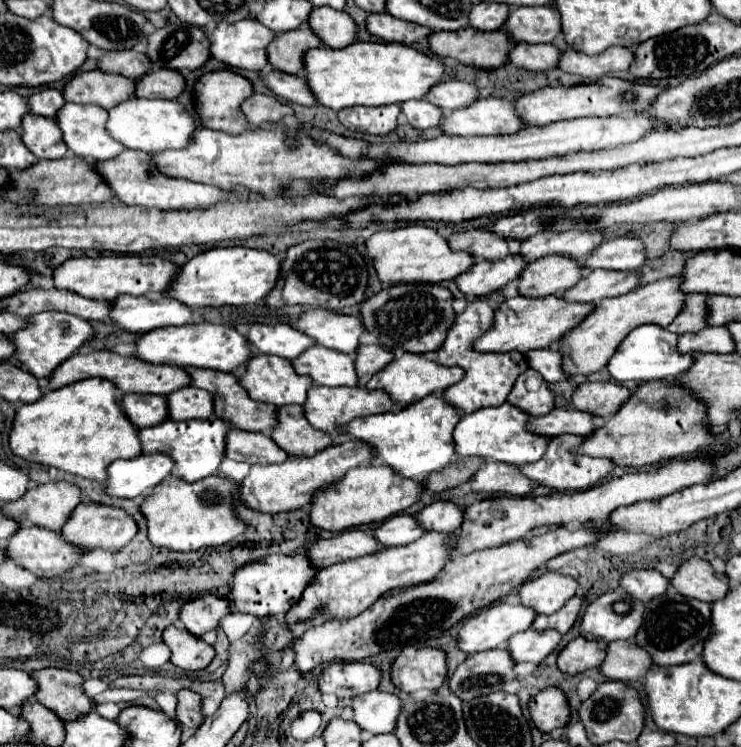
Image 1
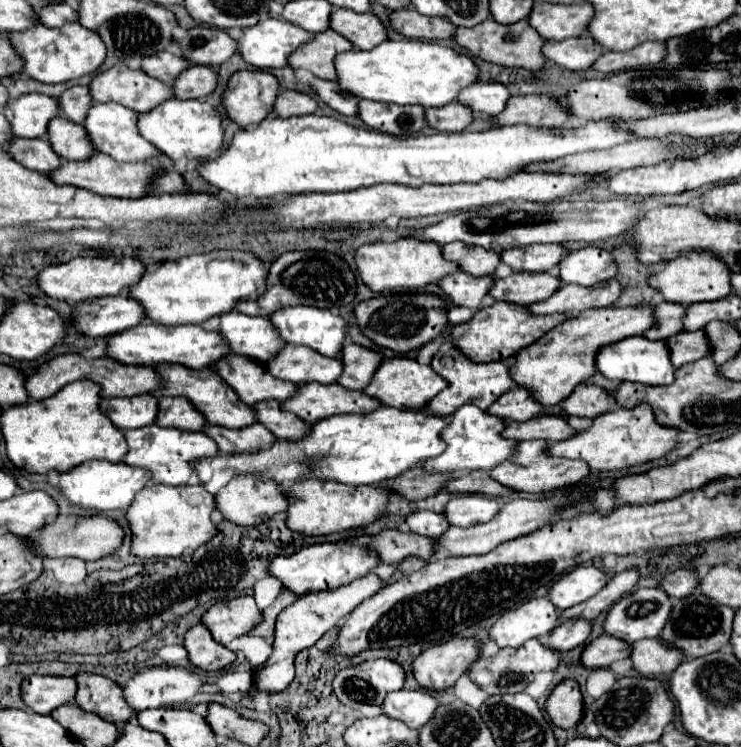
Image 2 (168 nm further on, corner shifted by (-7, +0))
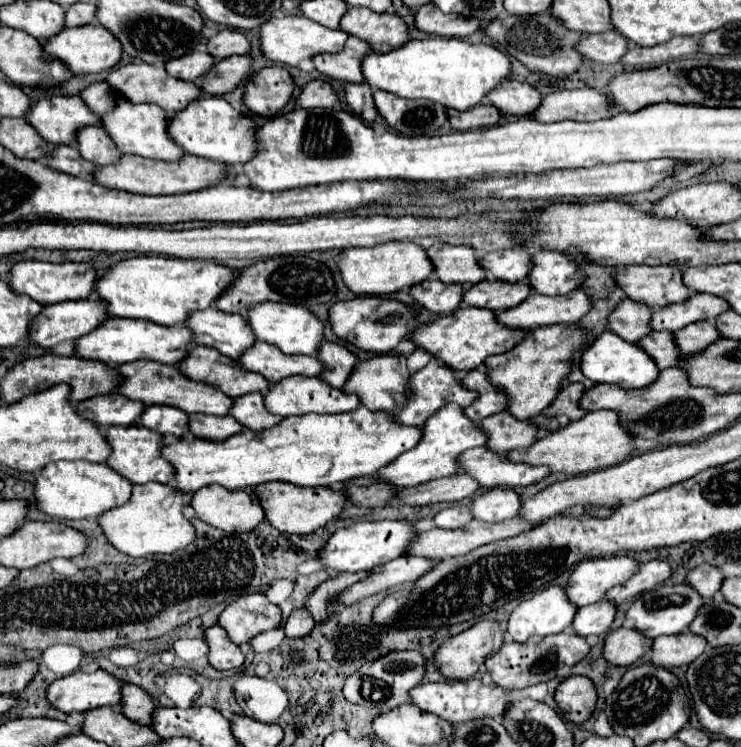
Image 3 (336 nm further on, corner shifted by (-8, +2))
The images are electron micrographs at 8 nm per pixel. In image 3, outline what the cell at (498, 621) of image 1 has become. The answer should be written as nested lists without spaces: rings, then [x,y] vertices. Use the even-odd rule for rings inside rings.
[[[552,585],[512,611],[508,619],[508,633],[518,643],[524,643],[534,635],[546,637],[562,633],[572,625],[574,615],[576,607],[566,599],[564,589]]]

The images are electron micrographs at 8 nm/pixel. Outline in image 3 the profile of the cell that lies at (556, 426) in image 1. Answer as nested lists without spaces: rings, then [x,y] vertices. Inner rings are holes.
[[[498,413],[486,417],[480,427],[488,431],[488,445],[496,453],[508,453],[512,449],[524,449],[540,439],[540,427],[532,421],[518,421],[510,413]]]

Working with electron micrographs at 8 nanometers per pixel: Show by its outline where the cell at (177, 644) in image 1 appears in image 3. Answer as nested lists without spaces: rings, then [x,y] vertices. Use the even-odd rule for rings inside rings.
[[[220,625],[208,627],[204,639],[208,643],[208,663],[214,669],[238,669],[244,663],[244,653],[228,639],[226,631]]]

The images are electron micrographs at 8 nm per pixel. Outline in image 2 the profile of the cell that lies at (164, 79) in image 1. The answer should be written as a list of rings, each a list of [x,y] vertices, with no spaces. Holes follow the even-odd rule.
[[[191,65],[175,83],[177,99],[205,99],[217,87],[219,75],[215,67]]]

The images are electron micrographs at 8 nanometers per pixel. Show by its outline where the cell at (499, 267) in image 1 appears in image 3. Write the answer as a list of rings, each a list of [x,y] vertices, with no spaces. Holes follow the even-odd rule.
[[[430,277],[418,285],[414,285],[410,289],[410,295],[414,297],[414,303],[440,313],[440,315],[448,315],[454,309],[460,307],[460,301],[464,297],[464,287],[462,285],[444,285],[440,281],[436,281],[436,277]]]

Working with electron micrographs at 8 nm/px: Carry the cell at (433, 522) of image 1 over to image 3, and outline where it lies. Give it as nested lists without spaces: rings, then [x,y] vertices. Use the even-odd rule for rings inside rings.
[[[486,489],[472,499],[470,509],[474,519],[496,523],[506,521],[508,517],[516,517],[520,511],[520,499],[512,489]]]

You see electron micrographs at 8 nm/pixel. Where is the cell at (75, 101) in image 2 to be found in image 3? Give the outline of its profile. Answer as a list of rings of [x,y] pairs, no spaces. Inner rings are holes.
[[[92,83],[86,89],[80,91],[82,101],[88,105],[88,109],[96,115],[104,115],[114,107],[114,93],[106,83]]]

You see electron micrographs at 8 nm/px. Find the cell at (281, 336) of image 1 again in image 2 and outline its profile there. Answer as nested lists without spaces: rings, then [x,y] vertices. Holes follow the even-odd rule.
[[[227,311],[227,315],[219,315],[219,319],[219,333],[235,355],[259,359],[259,363],[263,363],[271,351],[279,351],[283,345],[275,339],[275,331],[271,331],[267,317],[249,317],[237,311]]]

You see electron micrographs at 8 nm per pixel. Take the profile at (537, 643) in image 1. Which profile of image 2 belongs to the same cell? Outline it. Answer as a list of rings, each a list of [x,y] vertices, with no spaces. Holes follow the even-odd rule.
[[[565,619],[549,637],[543,637],[543,643],[559,647],[559,651],[569,651],[577,645],[583,645],[591,635],[591,621],[587,619]]]

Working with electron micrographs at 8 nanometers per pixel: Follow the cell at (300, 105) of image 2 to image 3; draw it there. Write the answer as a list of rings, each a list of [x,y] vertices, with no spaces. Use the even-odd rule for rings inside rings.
[[[310,81],[306,83],[300,93],[296,95],[294,103],[304,109],[314,109],[314,107],[332,107],[336,103],[336,95],[332,87],[324,81]]]

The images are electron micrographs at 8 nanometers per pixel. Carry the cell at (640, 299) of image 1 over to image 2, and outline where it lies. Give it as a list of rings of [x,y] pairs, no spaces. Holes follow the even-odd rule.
[[[651,305],[621,307],[621,309],[603,307],[603,309],[581,311],[577,315],[567,317],[567,321],[547,331],[535,343],[523,347],[519,355],[515,355],[515,363],[509,375],[511,379],[515,379],[519,387],[525,387],[537,403],[543,403],[543,407],[557,405],[563,399],[567,399],[579,383],[587,381],[595,373],[595,351],[599,347],[607,343],[617,343],[619,339],[631,335],[643,335],[643,331],[651,327],[651,321],[653,321]]]

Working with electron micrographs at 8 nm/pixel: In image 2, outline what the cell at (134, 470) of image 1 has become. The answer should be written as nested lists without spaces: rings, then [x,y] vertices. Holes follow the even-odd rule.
[[[85,461],[73,467],[71,471],[61,473],[57,489],[65,499],[69,499],[69,503],[79,505],[83,509],[113,511],[113,509],[127,509],[135,493],[141,491],[145,485],[151,485],[151,479],[147,479],[147,471],[139,471],[139,467],[127,467],[125,463],[109,463],[109,461]]]

